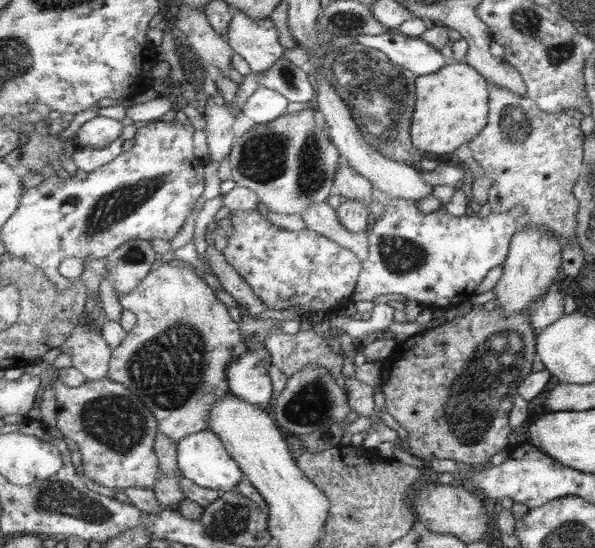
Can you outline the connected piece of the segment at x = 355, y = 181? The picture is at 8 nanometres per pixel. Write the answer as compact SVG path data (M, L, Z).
M339 164L338 173L335 174L334 194L369 205L373 200L373 190L375 190L375 185L369 178L359 174L349 164Z

